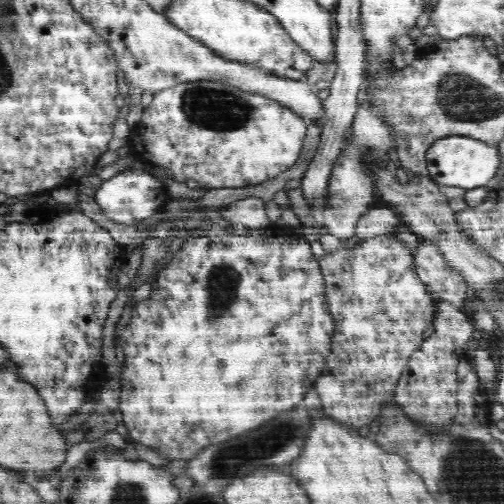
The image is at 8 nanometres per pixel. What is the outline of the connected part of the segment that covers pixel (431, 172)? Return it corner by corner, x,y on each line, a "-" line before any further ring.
450,135
432,144
426,154
428,175
438,184
459,186
466,191
489,185
500,168
499,146
490,145
477,139

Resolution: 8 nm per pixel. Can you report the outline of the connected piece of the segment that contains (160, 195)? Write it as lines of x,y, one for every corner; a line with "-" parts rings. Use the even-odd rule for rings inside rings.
124,170
116,173
102,182
94,198
107,218
128,226
140,225
141,220
160,212
169,201
162,181
144,170

